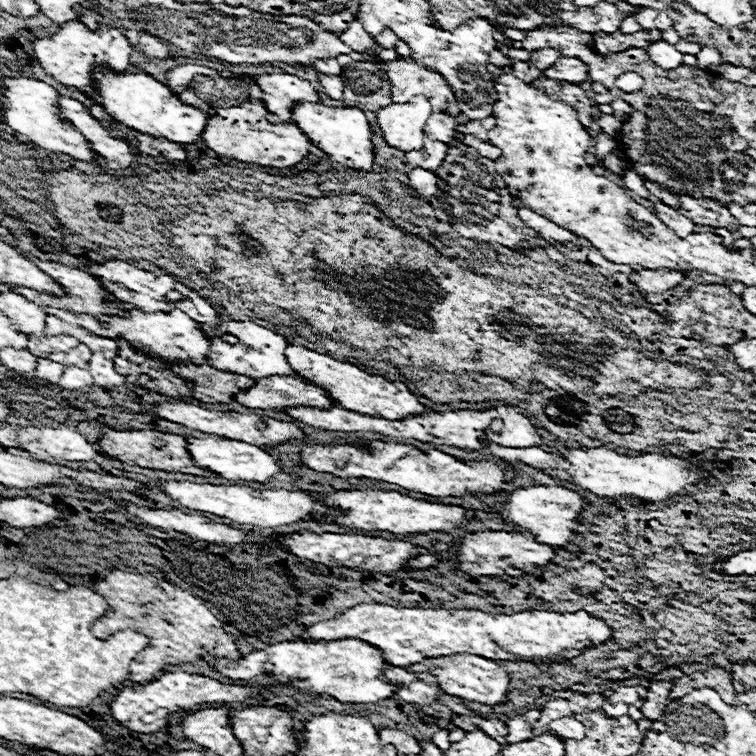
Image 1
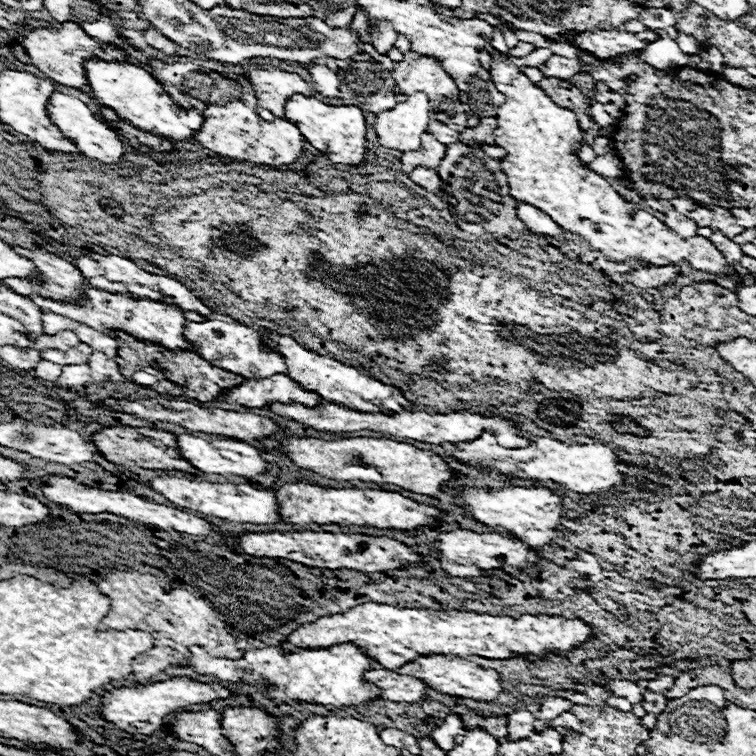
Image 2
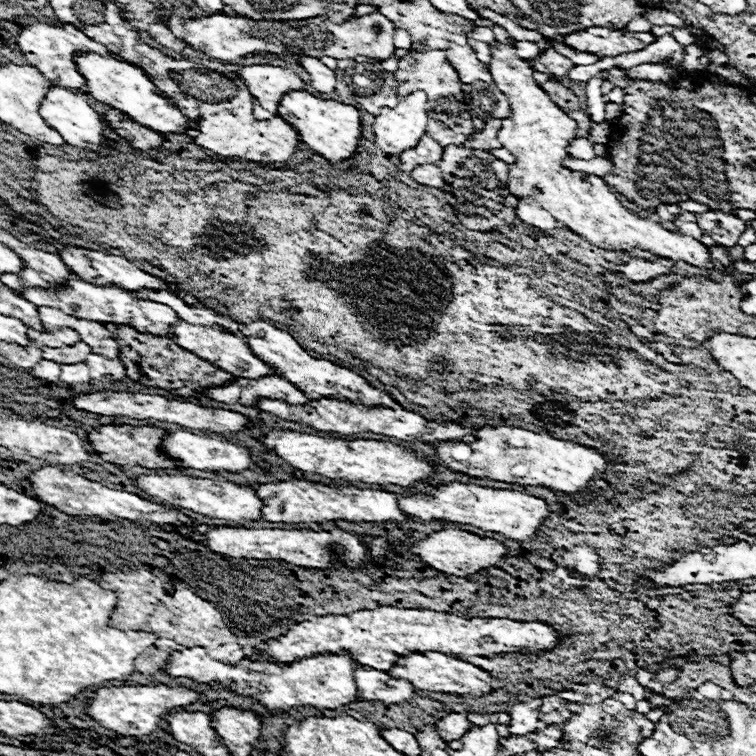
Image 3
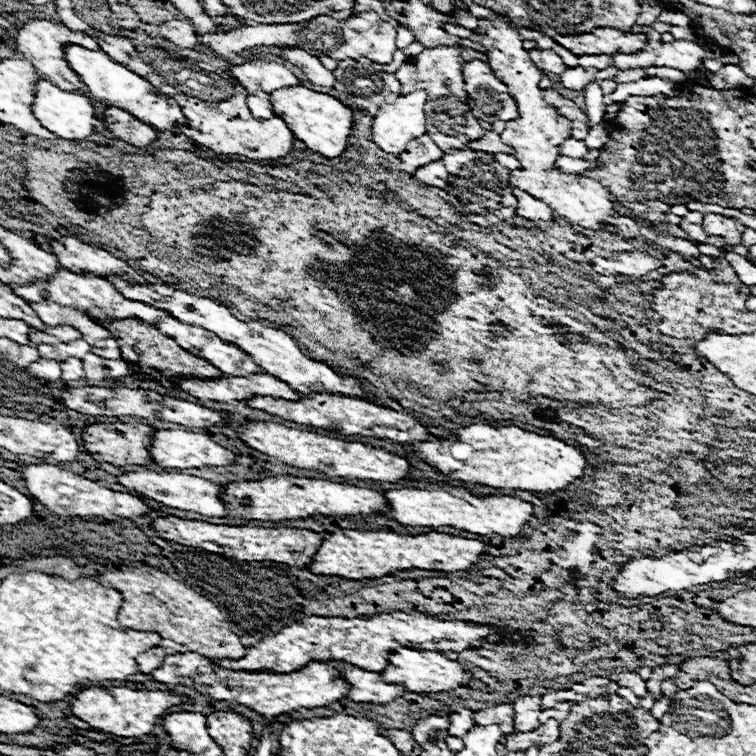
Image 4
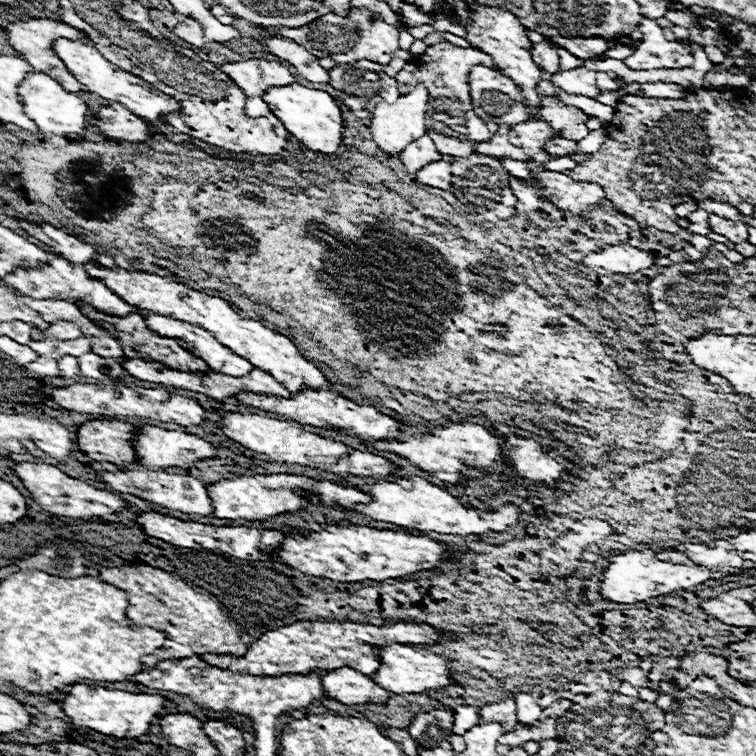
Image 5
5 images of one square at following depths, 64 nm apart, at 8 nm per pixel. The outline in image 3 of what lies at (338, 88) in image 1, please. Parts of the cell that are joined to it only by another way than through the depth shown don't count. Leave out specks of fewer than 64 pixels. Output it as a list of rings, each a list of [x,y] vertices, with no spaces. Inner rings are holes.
[[[298,54],[298,64],[310,74],[310,80],[312,80],[312,86],[318,90],[318,92],[334,92],[334,84],[336,84],[336,76],[330,68],[326,68],[318,58],[312,58],[312,56],[304,56],[304,54]]]

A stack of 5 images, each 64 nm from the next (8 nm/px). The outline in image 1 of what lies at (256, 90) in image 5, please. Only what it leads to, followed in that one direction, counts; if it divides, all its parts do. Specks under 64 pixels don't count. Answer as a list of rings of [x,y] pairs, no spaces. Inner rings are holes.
[[[260,74],[252,76],[262,90],[262,102],[268,112],[276,114],[280,120],[292,120],[292,104],[300,100],[320,102],[318,92],[308,80],[292,74]]]

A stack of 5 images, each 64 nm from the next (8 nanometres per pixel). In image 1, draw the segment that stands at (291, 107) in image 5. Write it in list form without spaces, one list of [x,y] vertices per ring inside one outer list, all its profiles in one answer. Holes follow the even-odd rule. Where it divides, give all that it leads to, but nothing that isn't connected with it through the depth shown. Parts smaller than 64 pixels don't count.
[[[298,102],[292,108],[292,122],[310,138],[314,146],[318,146],[322,152],[330,156],[332,162],[338,162],[346,168],[354,170],[372,170],[374,154],[372,154],[372,132],[370,124],[364,116],[364,112],[356,106],[346,108],[332,108],[318,102]]]

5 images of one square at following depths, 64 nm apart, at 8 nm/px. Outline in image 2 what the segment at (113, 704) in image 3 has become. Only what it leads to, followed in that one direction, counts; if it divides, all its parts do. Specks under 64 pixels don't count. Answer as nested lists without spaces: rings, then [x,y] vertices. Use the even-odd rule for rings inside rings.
[[[174,678],[166,682],[156,682],[150,686],[140,688],[114,688],[110,692],[102,694],[102,718],[110,724],[114,724],[118,730],[130,732],[130,734],[152,734],[162,726],[162,720],[166,714],[186,708],[190,704],[202,704],[212,702],[216,698],[228,698],[232,692],[222,688],[220,684],[202,684],[192,682],[186,678]]]

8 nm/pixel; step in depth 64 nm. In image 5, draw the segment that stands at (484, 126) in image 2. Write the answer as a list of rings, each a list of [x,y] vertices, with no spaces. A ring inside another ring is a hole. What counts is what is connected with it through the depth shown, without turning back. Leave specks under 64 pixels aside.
[[[500,124],[498,132],[492,134],[492,138],[488,142],[480,142],[480,144],[474,144],[474,150],[478,154],[484,154],[484,156],[492,156],[492,158],[512,158],[512,160],[528,160],[528,154],[510,144],[508,140],[508,132],[510,132],[510,126],[508,124]]]

